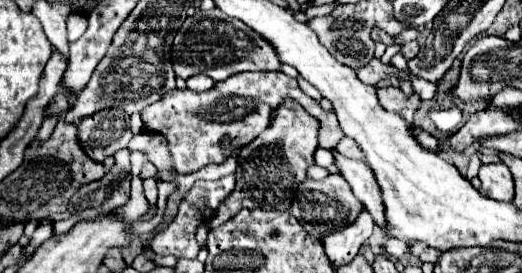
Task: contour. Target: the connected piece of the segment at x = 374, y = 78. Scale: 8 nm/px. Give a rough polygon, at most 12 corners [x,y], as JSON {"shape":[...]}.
{"shape":[[373,58],[357,76],[365,84],[377,84],[387,74],[409,78],[405,72]]}

